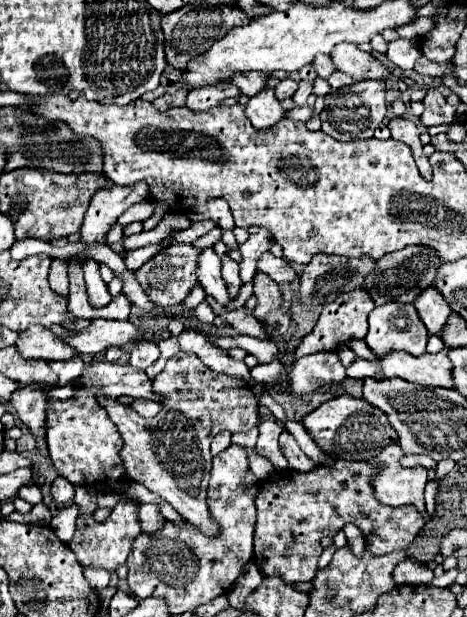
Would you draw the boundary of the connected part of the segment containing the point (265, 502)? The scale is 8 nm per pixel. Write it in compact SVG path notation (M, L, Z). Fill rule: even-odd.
M335 460L333 464L317 466L303 474L283 470L271 474L255 498L257 522L255 522L255 562L265 576L279 576L287 582L307 582L317 572L317 560L323 552L321 538L333 536L343 524L353 522L371 542L375 554L387 554L393 550L409 548L415 534L431 522L431 514L415 512L411 506L391 508L375 500L371 488L373 476L381 472L381 462L347 462Z

